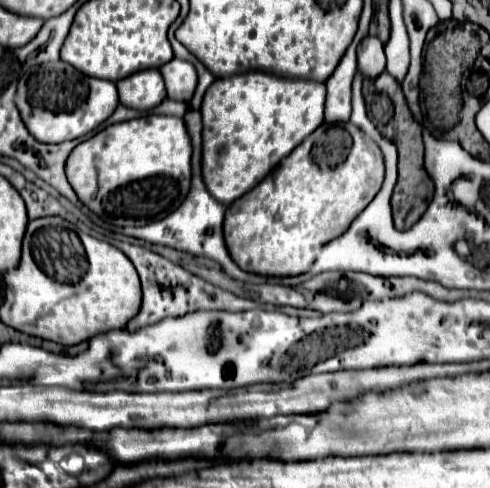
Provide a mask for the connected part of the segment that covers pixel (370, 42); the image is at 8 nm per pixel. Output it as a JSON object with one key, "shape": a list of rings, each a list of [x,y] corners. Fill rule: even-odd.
{"shape":[[[367,36],[357,48],[357,68],[365,78],[377,78],[385,70],[383,44],[377,38]]]}

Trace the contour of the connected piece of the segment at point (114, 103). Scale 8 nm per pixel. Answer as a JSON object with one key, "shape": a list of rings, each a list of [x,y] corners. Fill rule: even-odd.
{"shape":[[[55,60],[33,66],[19,78],[15,104],[29,134],[37,138],[37,142],[59,144],[81,138],[103,124],[119,106],[119,94],[115,82],[89,78],[71,64]]]}

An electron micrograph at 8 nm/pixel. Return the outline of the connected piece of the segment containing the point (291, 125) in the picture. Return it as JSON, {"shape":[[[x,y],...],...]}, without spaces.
{"shape":[[[247,72],[217,78],[205,92],[201,172],[207,192],[221,204],[231,204],[257,186],[295,146],[323,122],[325,84],[279,78],[267,72]]]}

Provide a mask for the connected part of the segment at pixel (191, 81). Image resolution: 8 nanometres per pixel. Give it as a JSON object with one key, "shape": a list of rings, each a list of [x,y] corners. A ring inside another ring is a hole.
{"shape":[[[173,58],[171,62],[163,64],[159,68],[159,72],[165,80],[167,98],[181,100],[181,102],[189,104],[189,100],[195,92],[195,86],[197,86],[197,72],[195,72],[193,64],[189,64],[187,60]]]}

